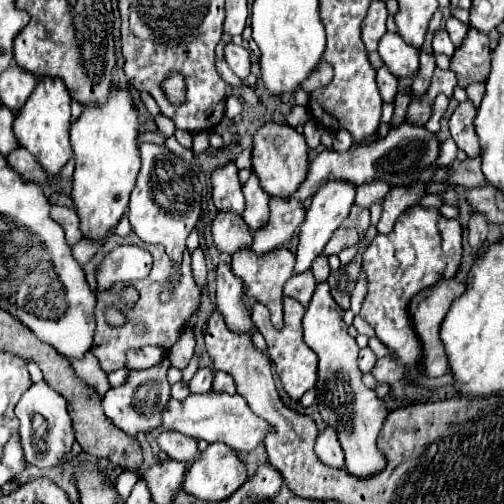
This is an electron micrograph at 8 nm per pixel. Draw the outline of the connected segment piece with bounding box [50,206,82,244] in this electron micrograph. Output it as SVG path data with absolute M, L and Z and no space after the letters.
M52 206L50 216L54 222L58 222L64 228L68 244L76 244L82 240L82 232L78 232L78 216L74 216L74 208Z

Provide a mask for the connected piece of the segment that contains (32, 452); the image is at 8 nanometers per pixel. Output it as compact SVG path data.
M36 382L22 396L16 406L16 416L20 420L20 442L24 448L24 458L32 466L38 468L54 468L64 462L64 458L72 452L74 432L72 420L66 410L66 400L52 390L46 382Z

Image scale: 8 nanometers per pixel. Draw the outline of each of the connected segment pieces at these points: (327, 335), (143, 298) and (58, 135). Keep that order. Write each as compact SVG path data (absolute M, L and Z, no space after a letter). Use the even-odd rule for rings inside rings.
M320 282L312 296L312 302L304 314L304 342L318 356L318 382L316 402L322 420L338 432L338 440L346 454L346 470L356 478L368 478L386 468L386 456L378 448L378 436L388 416L386 404L378 398L374 388L362 384L362 372L358 368L360 346L348 334L342 320L344 310L330 296L328 282Z
M132 232L130 236L126 236L126 238L120 238L120 236L116 236L116 234L110 234L110 236L106 238L106 244L104 244L104 246L96 252L96 256L84 266L86 280L88 280L90 288L92 288L94 294L96 294L96 300L98 300L98 302L96 302L96 308L94 308L94 314L96 314L96 334L94 334L92 354L98 358L100 368L102 368L106 374L110 374L110 372L114 372L114 370L118 370L118 368L124 366L124 362L126 362L126 350L128 350L128 348L140 348L140 346L154 344L154 346L160 346L160 348L164 348L164 350L168 352L168 350L174 346L174 342L182 336L182 332L184 332L184 328L186 328L186 322L188 322L188 318L194 314L194 310L196 310L196 306L198 306L198 298L200 298L198 286L196 286L196 282L194 282L194 278L192 278L190 254L188 254L188 252L184 252L184 260L182 260L182 264L178 266L176 272L180 274L180 282L178 282L178 286L172 290L170 300L168 300L166 304L162 304L162 302L158 300L158 294L162 292L162 288L164 288L164 284L168 282L168 278L174 274L172 260L166 256L164 248L158 248L158 246L154 246L154 244L152 244L152 246L150 246L150 244L142 244L142 240L138 240L138 236L134 236L134 232ZM122 244L134 244L134 246L140 246L140 248L150 250L150 254L154 256L154 264L152 264L152 270L150 270L148 278L138 280L138 282L128 282L128 284L118 282L118 284L114 284L112 288L108 288L108 290L104 290L104 292L96 290L96 276L94 276L94 274L96 274L98 264L102 262L102 258L104 258L112 248L122 246ZM124 286L134 286L134 288L138 290L138 294L140 294L138 306L132 308L132 316L130 316L130 322L128 322L126 326L122 326L122 328L110 328L110 326L106 324L106 318L104 318L104 308L108 308L110 304L116 302L116 298L120 298L120 290L122 290Z
M40 78L34 94L30 100L22 106L22 110L16 116L14 122L14 134L22 148L26 148L32 156L36 156L38 164L48 176L56 176L66 162L72 158L72 146L70 146L70 94L66 90L66 84L58 78Z

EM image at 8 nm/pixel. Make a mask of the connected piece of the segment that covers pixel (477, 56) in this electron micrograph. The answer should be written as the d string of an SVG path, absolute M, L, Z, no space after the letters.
M470 28L462 46L456 48L450 58L450 70L458 78L458 86L468 86L478 80L486 80L490 72L490 46L488 36Z

